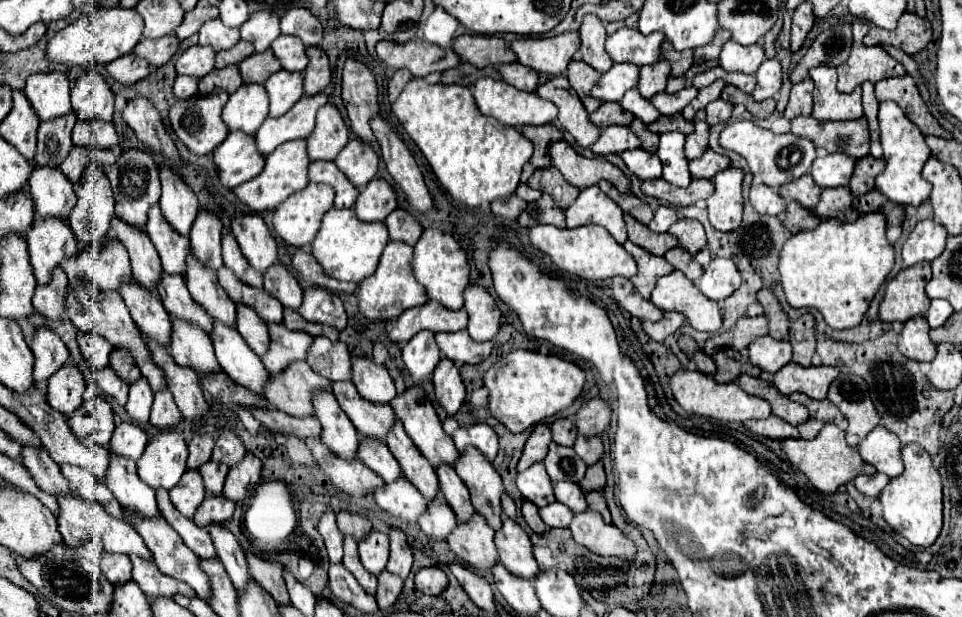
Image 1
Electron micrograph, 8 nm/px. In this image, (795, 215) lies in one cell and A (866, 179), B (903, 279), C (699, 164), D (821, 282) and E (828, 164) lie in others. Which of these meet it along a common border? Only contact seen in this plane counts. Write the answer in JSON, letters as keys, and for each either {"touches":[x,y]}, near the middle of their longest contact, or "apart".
{"A":"apart","B":"apart","C":"apart","D":{"touches":[808,229]},"E":"apart"}

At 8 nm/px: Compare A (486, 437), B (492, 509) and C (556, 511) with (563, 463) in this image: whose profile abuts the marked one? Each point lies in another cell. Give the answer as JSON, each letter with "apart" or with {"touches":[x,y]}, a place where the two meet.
{"A":"apart","B":"apart","C":"apart"}

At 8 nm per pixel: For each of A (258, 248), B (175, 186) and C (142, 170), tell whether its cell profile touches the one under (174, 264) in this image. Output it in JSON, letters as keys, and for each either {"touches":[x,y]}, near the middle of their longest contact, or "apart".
{"A":"apart","B":{"touches":[170,225]},"C":{"touches":[147,215]}}

